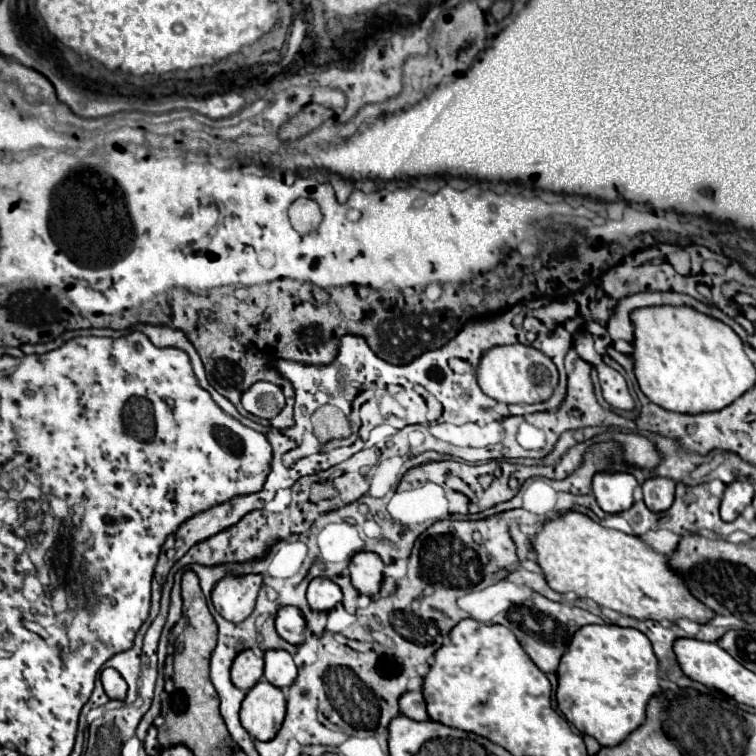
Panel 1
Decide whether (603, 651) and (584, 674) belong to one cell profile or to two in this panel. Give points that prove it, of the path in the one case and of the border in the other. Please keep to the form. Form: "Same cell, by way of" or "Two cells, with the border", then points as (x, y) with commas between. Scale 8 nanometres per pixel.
Same cell, by way of (594, 663)

